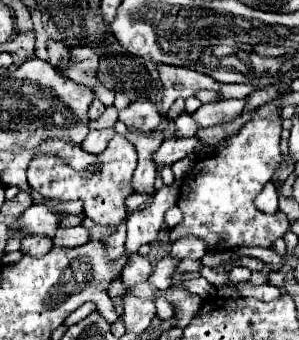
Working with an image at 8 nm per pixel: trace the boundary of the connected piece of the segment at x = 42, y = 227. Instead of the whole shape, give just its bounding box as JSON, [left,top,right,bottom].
[18,205,64,237]

